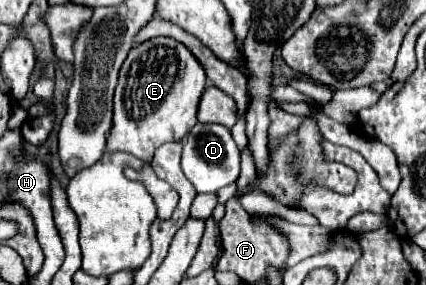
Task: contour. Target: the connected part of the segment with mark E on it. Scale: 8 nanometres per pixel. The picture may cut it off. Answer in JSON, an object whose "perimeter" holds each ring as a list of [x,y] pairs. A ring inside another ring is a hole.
{"perimeter":[[[156,37],[146,43],[134,45],[120,69],[116,93],[114,93],[114,123],[108,135],[106,151],[126,151],[144,161],[142,171],[124,169],[124,175],[134,181],[142,181],[156,201],[158,217],[168,219],[178,203],[178,193],[162,183],[154,171],[150,171],[150,159],[158,143],[184,139],[196,125],[196,113],[200,97],[206,89],[206,73],[194,55],[178,41],[168,37]]]}

